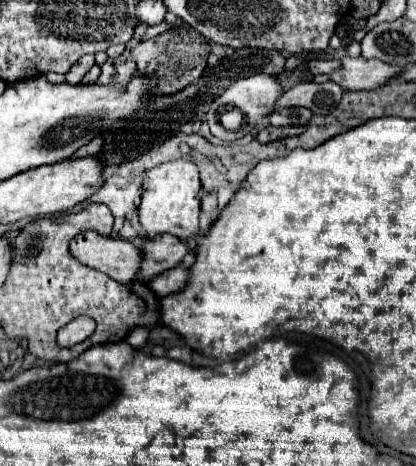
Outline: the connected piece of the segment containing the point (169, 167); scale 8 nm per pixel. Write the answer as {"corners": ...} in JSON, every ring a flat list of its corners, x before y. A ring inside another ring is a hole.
{"corners":[[176,159,176,161,162,163,162,165,146,171,142,189,144,189,144,193,142,193,142,203,138,207,138,217,140,217,140,225,144,227,148,239,170,233,170,235,176,235,186,241,186,239,198,235,202,187,200,187,200,179,198,179,198,169,192,161]]}

